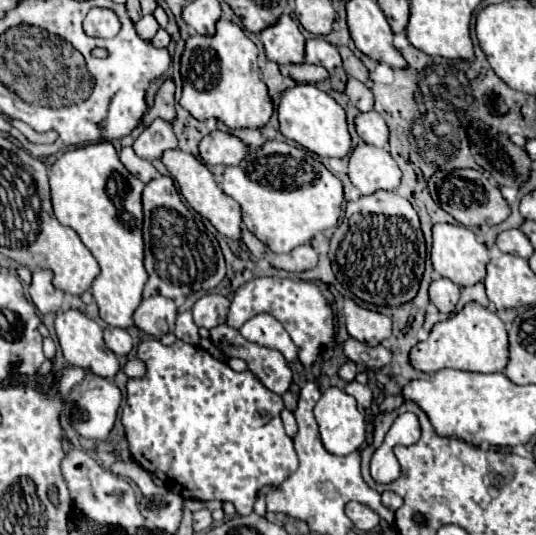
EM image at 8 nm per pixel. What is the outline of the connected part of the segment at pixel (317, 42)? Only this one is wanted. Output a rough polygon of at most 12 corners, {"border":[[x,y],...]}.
{"border":[[324,37],[306,39],[308,63],[328,71],[342,63],[338,47]]}

